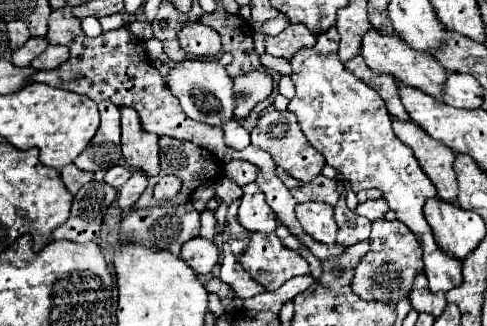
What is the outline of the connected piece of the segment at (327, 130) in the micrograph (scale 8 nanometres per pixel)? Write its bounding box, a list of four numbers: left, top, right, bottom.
[289,27,463,293]

